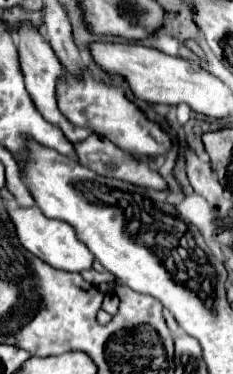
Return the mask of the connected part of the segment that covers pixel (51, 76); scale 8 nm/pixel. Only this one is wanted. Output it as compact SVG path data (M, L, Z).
M22 24L20 26L20 44L18 44L18 54L20 54L20 68L24 72L26 78L26 90L36 106L36 110L50 122L56 124L64 136L72 142L78 144L82 140L86 140L88 136L92 136L94 132L88 126L74 126L58 108L58 100L56 100L56 88L60 80L66 80L66 70L62 68L62 64L58 62L54 50L50 48L50 44L44 42L44 38L40 36L40 32L32 26L32 24Z

